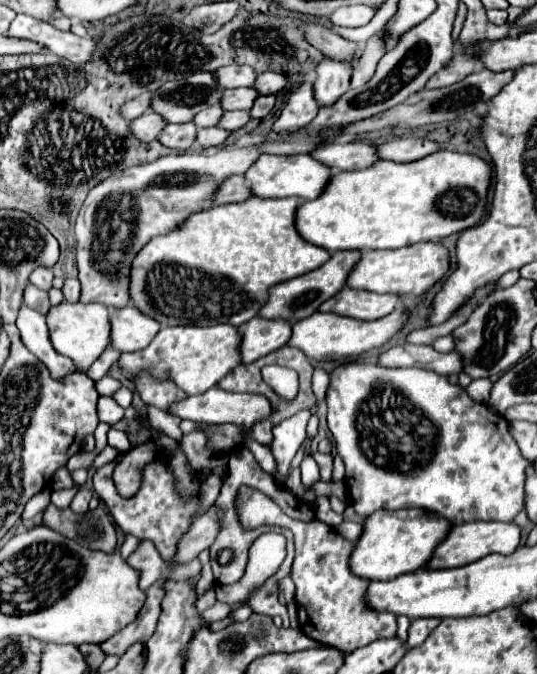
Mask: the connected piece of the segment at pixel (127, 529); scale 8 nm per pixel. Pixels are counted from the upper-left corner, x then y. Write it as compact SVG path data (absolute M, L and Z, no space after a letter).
M155 459L153 463L149 463L143 469L143 483L141 489L135 497L125 499L117 493L117 487L111 479L111 473L115 469L117 461L107 463L103 467L99 467L93 475L93 491L105 501L105 505L109 507L117 527L125 533L125 535L135 535L137 539L149 539L155 543L157 551L161 553L161 557L165 561L169 561L175 555L175 547L179 537L185 533L185 529L189 529L191 525L191 513L197 511L199 507L199 499L193 501L193 505L181 505L181 499L177 495L177 491L173 489L173 477L169 477L169 467L167 467L167 459Z

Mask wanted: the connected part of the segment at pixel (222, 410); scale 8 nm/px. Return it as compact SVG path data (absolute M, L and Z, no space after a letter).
M219 387L207 389L201 395L193 395L193 397L185 397L173 405L169 405L167 409L171 415L179 417L179 419L191 419L197 423L235 423L235 425L253 425L253 421L267 417L271 413L271 405L265 397L261 395L251 395L251 393L227 393Z

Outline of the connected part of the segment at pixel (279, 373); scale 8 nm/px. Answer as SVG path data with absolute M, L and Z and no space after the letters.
M269 365L263 369L263 381L285 401L293 401L297 395L297 373L293 369Z

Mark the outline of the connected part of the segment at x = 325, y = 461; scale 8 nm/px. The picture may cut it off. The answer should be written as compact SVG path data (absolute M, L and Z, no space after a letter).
M315 453L313 459L317 461L319 469L321 469L321 481L331 481L331 471L333 471L333 455L323 455L323 453Z

